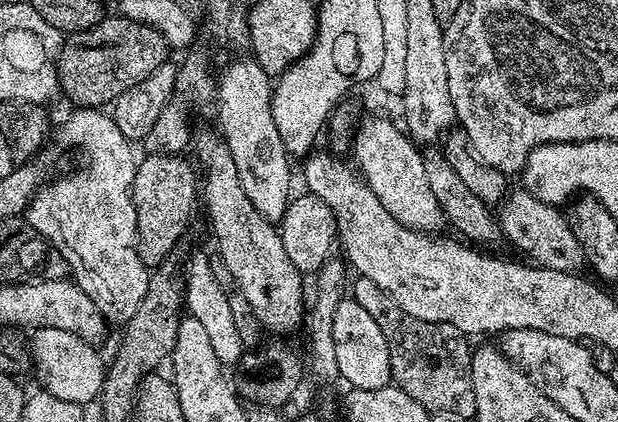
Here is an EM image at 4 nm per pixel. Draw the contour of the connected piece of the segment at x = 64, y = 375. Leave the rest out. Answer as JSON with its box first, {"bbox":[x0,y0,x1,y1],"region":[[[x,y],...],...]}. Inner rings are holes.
{"bbox":[29,328,107,405],"region":[[[39,328],[29,337],[30,359],[33,375],[38,375],[41,387],[48,394],[64,402],[84,405],[99,399],[102,384],[106,381],[107,361],[97,352],[89,340],[80,338],[68,330]]]}

